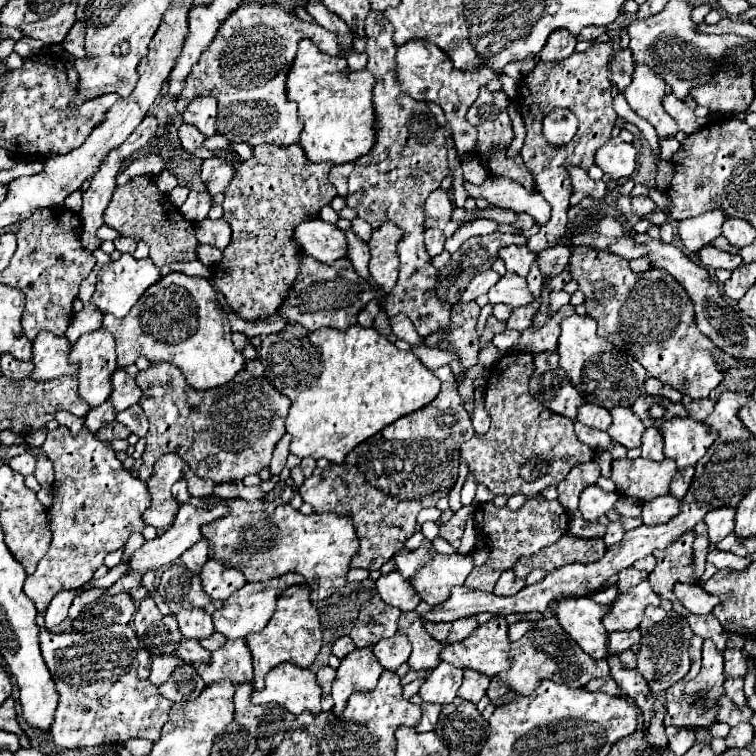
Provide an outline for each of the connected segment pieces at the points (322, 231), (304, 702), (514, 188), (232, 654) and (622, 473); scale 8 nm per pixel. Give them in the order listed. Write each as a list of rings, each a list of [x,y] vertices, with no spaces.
[[[310,220],[298,226],[296,242],[308,256],[328,266],[332,266],[340,258],[346,258],[348,254],[348,242],[344,232],[336,224],[324,220]]]
[[[284,662],[268,672],[266,676],[266,688],[254,690],[252,702],[254,704],[266,704],[276,702],[284,706],[294,716],[300,716],[304,710],[318,716],[320,710],[320,698],[322,688],[316,682],[316,676],[300,666],[294,666],[290,662]]]
[[[490,176],[488,180],[490,186],[474,186],[464,182],[464,188],[474,199],[483,197],[494,206],[514,210],[516,214],[528,214],[538,224],[546,224],[550,220],[550,206],[538,190],[526,190],[522,184],[502,176]]]
[[[228,640],[212,652],[210,662],[196,662],[194,668],[206,684],[214,684],[222,678],[234,684],[252,682],[252,656],[246,640]]]
[[[644,458],[612,462],[612,480],[618,486],[618,492],[640,502],[670,494],[670,480],[676,472],[678,468],[672,458],[664,458],[662,462]]]

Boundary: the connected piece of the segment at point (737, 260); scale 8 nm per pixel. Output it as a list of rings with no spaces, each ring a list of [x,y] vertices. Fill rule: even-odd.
[[[704,246],[702,250],[696,252],[700,262],[706,266],[706,268],[724,268],[724,270],[734,270],[742,264],[742,258],[740,256],[734,256],[734,254],[728,254],[728,252],[722,252],[718,250],[716,246]]]

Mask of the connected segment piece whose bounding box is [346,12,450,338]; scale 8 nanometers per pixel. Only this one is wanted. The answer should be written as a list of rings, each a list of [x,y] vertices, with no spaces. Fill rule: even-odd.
[[[382,12],[368,14],[366,40],[366,68],[376,76],[374,108],[378,120],[378,138],[374,150],[354,162],[354,170],[348,178],[350,194],[346,202],[368,224],[382,224],[390,220],[404,230],[404,238],[398,244],[400,278],[392,294],[386,294],[384,310],[388,316],[404,312],[414,322],[418,334],[426,338],[434,330],[450,324],[450,306],[442,306],[434,294],[434,286],[438,286],[436,268],[430,264],[430,256],[424,248],[424,202],[434,190],[440,188],[442,178],[448,174],[446,136],[442,134],[426,102],[418,102],[400,90],[396,74],[398,46],[392,42],[392,26],[386,22]]]

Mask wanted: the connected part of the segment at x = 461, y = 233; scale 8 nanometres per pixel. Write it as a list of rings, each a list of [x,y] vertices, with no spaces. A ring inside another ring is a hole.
[[[477,219],[459,228],[451,237],[446,239],[444,248],[453,254],[470,237],[487,235],[498,230],[498,224],[489,219]]]

